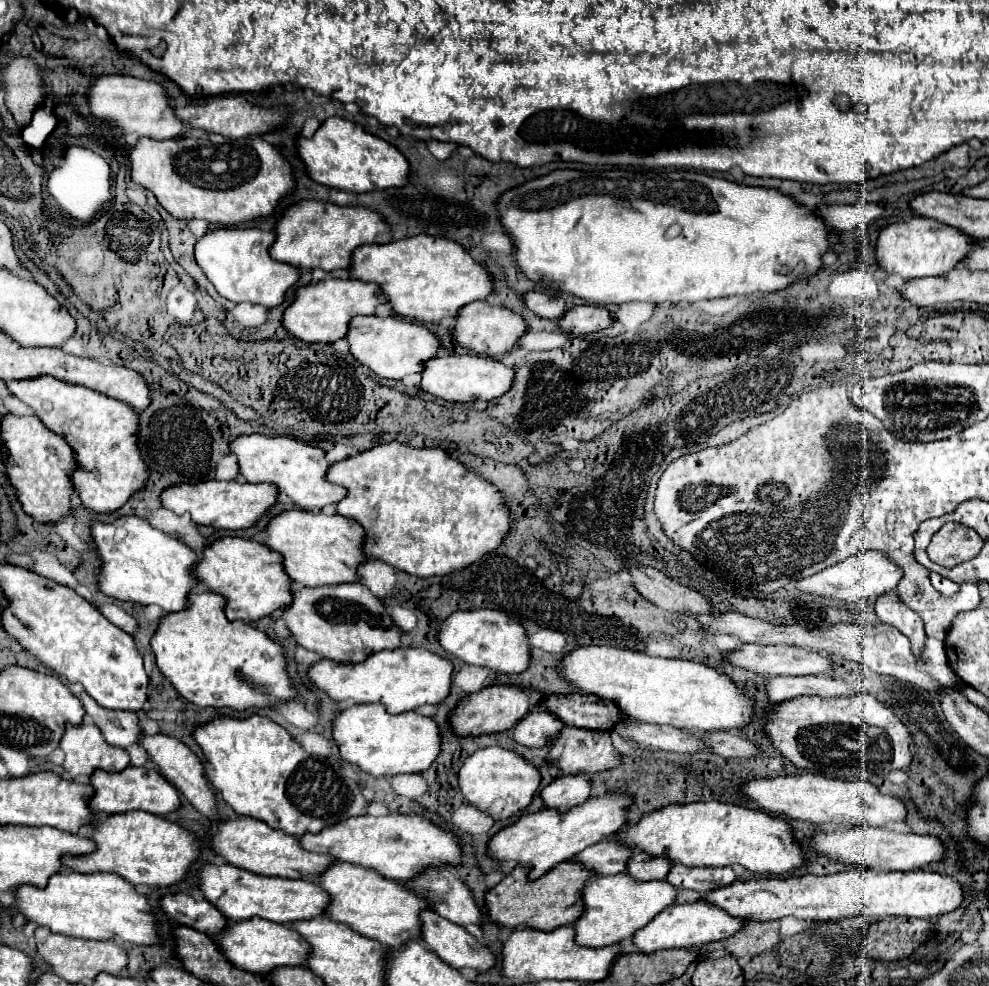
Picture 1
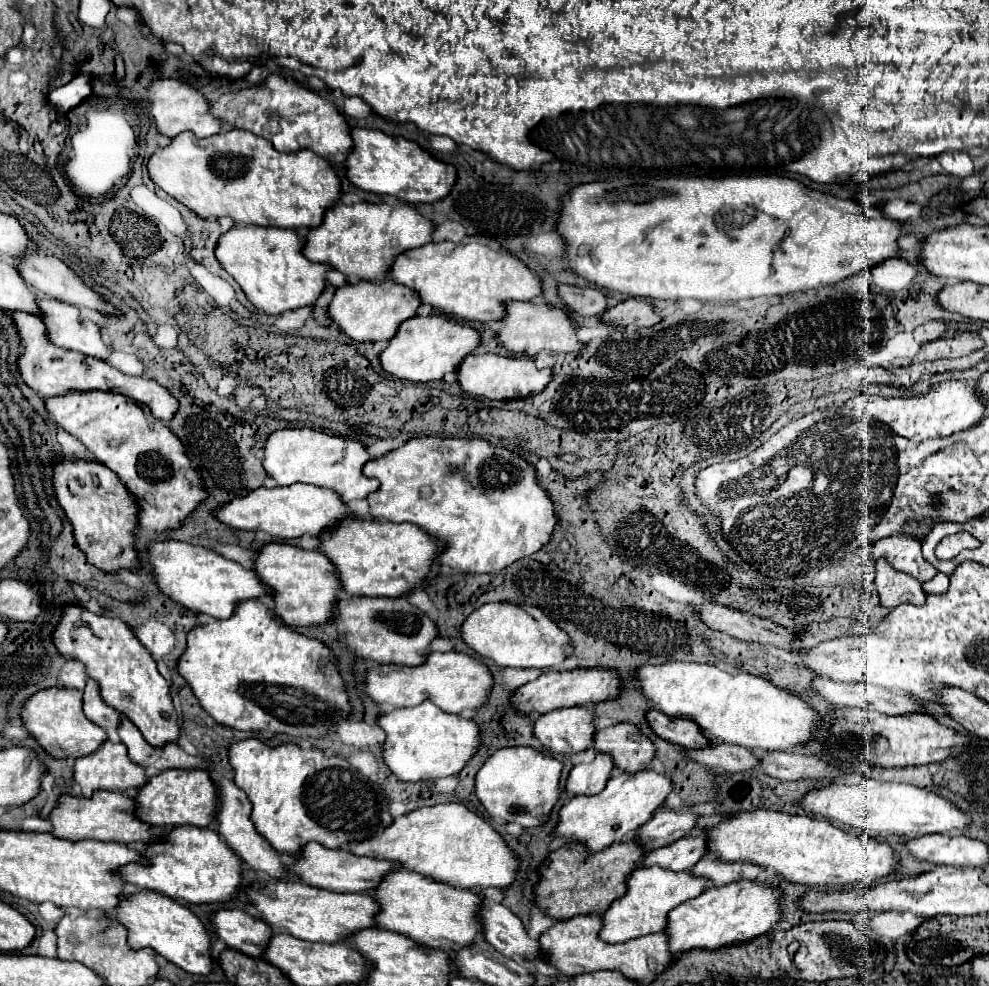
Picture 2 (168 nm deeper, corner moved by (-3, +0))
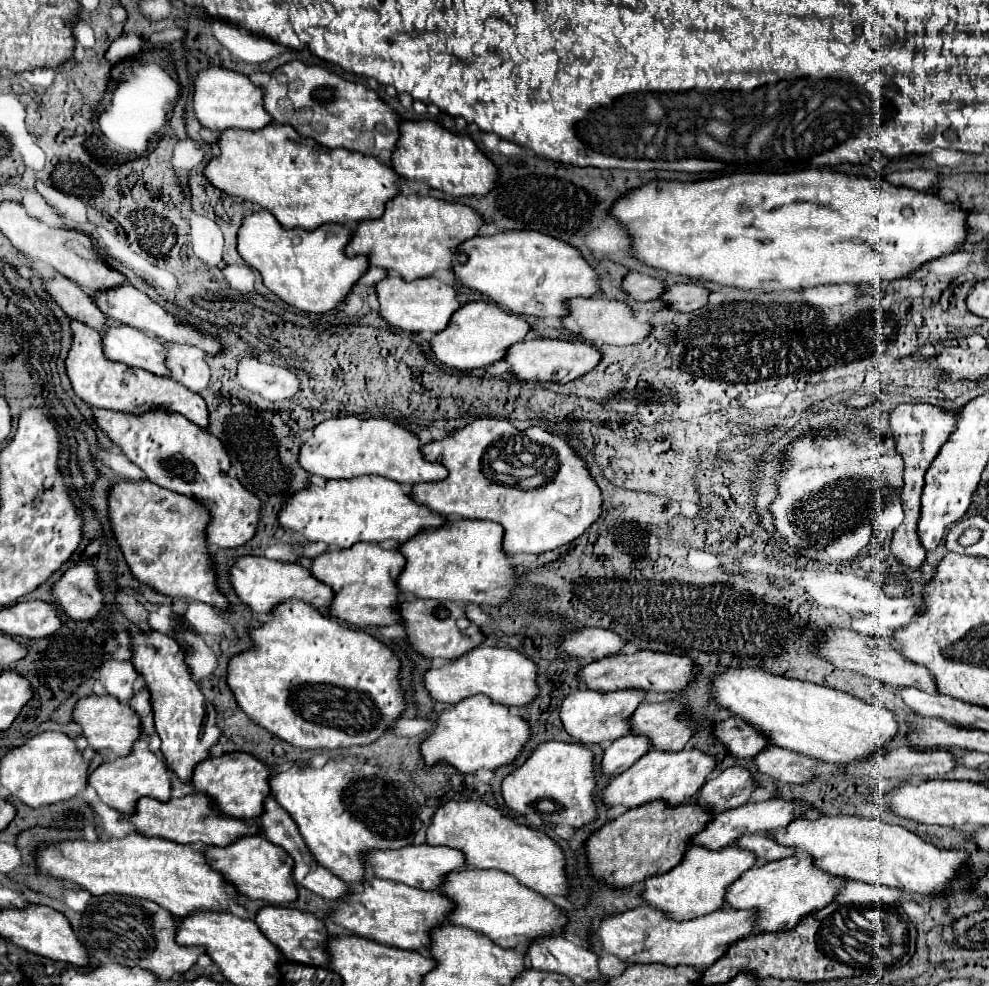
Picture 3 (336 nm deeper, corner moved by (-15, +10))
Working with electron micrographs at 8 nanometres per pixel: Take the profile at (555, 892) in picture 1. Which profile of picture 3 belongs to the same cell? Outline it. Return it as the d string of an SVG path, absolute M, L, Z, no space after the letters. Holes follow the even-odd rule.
M655 800L633 808L627 814L607 822L599 832L591 834L587 844L591 874L615 886L633 886L651 876L665 874L683 860L693 836L699 834L711 820L713 814L709 814L709 808L697 802L669 806L663 800Z

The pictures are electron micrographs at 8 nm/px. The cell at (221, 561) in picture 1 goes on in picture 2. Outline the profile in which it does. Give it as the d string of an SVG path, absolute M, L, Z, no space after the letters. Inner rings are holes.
M269 542L261 550L257 550L251 568L271 590L269 598L273 602L273 612L287 626L311 626L331 620L331 604L335 604L337 600L339 580L331 562L323 554L301 550L289 544Z

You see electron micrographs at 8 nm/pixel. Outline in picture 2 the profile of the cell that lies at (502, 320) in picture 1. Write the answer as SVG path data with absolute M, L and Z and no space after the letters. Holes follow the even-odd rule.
M507 302L505 304L505 316L501 322L501 328L495 330L495 338L499 346L503 346L509 354L515 356L535 356L539 350L549 352L573 352L581 348L581 342L575 336L575 326L569 320L565 310L551 308L543 302Z

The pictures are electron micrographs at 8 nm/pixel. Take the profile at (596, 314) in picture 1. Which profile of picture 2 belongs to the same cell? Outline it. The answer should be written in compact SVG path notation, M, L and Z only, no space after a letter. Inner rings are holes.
M633 298L623 300L613 308L607 308L607 312L603 312L603 316L599 318L605 324L621 326L621 328L627 328L627 326L643 328L643 326L653 326L661 320L647 300L633 300Z

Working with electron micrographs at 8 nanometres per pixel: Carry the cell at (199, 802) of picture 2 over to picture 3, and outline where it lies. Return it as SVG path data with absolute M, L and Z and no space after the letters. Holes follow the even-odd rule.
M231 752L221 758L209 758L201 762L195 768L191 786L195 790L207 792L215 800L221 814L227 814L231 818L253 820L253 818L259 818L259 814L263 814L263 798L271 794L269 790L271 778L273 778L273 770L263 760L245 752Z

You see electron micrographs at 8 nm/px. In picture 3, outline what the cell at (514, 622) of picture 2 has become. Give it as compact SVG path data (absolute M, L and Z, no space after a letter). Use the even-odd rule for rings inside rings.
M585 628L575 632L569 632L561 638L561 652L563 654L575 654L583 658L585 662L595 662L613 654L623 652L627 646L625 638L619 638L613 630L601 630L601 628Z

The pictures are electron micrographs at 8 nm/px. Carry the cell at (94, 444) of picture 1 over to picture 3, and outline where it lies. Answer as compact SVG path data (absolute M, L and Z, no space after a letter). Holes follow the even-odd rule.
M93 408L93 412L97 416L97 426L147 474L153 484L195 498L209 508L211 524L207 526L207 542L211 546L241 548L255 536L261 518L261 500L245 490L235 476L229 476L231 458L219 438L179 414L165 414L161 410L143 416L99 408Z

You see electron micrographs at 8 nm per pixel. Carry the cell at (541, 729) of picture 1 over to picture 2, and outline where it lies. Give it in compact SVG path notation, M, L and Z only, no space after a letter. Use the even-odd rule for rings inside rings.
M585 706L553 710L533 722L533 736L553 754L575 754L591 748L595 726Z

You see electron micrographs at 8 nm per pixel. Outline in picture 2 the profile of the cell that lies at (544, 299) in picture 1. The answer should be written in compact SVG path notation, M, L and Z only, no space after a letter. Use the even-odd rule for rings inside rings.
M557 286L557 296L561 302L565 302L567 310L577 316L597 316L607 308L605 296L599 288L579 288L579 286Z

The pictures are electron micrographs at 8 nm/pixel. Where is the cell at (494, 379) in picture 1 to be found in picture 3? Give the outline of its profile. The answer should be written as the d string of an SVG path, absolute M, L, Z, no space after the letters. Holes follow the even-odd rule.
M525 340L509 348L505 360L513 366L513 376L525 382L571 382L585 376L601 362L601 352L585 340Z

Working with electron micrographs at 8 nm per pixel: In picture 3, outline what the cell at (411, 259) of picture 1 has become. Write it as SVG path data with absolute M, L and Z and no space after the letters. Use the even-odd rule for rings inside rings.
M535 230L475 236L463 242L461 250L469 256L469 260L453 266L457 280L489 296L497 306L513 314L565 318L569 314L567 302L571 298L591 298L601 292L599 274L587 264L575 246Z

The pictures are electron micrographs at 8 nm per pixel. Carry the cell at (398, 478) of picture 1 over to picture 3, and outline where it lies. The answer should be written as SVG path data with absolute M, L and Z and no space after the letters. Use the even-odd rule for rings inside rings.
M479 418L445 440L423 446L423 456L431 462L441 462L447 466L449 476L439 482L423 482L413 486L413 498L433 512L451 519L499 522L505 528L507 542L503 546L507 554L541 554L565 546L585 534L601 516L603 496L597 482L591 478L585 460L569 446L565 438L543 430L541 426L517 430L507 420ZM511 434L523 434L523 438L531 438L531 442L539 442L539 446L551 446L551 450L555 450L561 466L551 482L533 490L521 490L505 486L487 476L483 462L507 458L509 452L503 448L503 438L511 438Z

